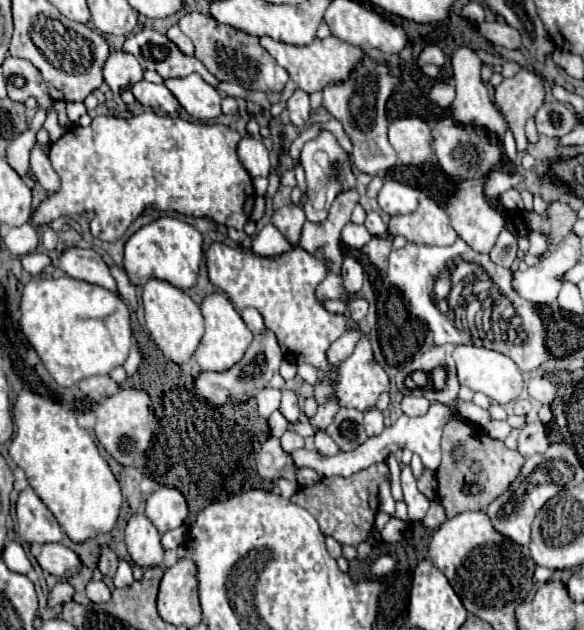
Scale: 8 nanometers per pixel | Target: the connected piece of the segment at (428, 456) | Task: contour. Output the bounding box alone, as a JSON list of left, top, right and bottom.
[290,404,450,476]

